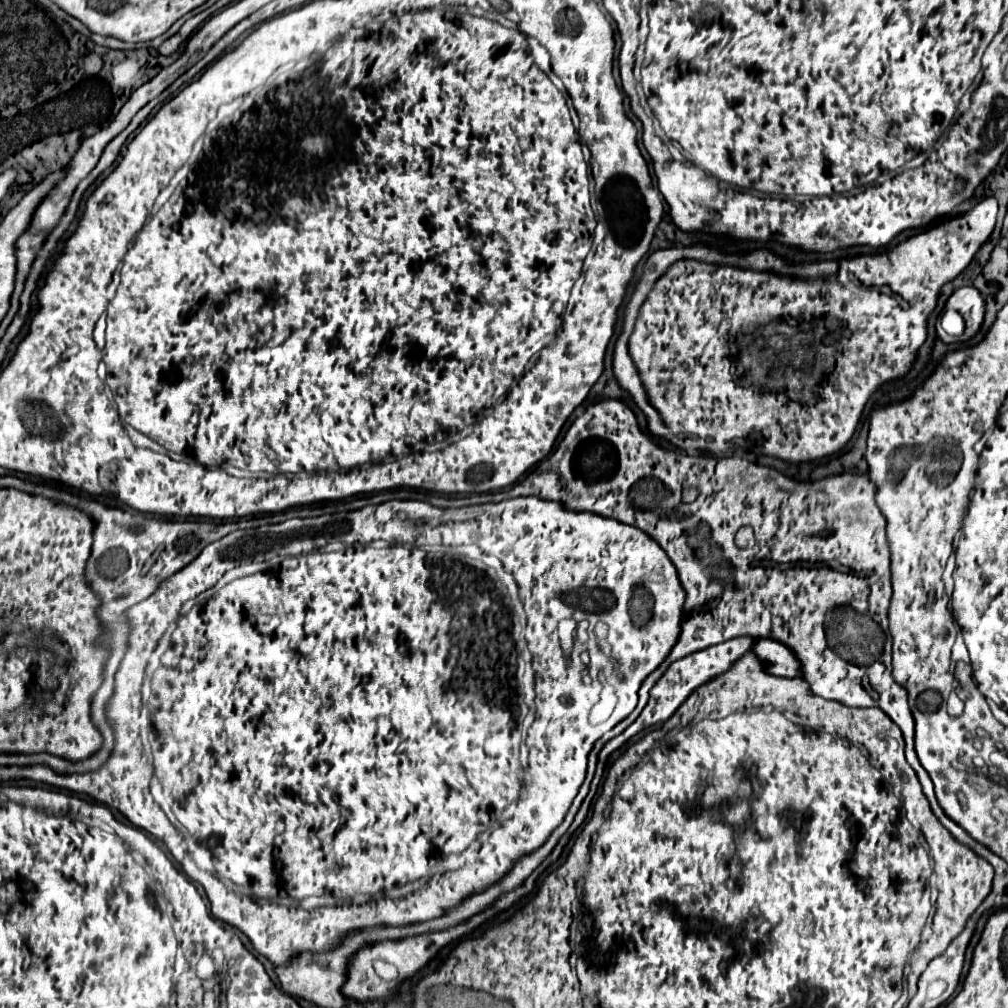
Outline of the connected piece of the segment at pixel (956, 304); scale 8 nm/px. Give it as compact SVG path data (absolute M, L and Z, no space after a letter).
M961 287L949 297L947 307L957 309L963 315L965 325L967 325L963 339L965 341L973 339L977 335L977 331L981 329L983 319L985 319L985 311L987 311L987 305L985 305L983 297L979 295L979 291L975 287Z

